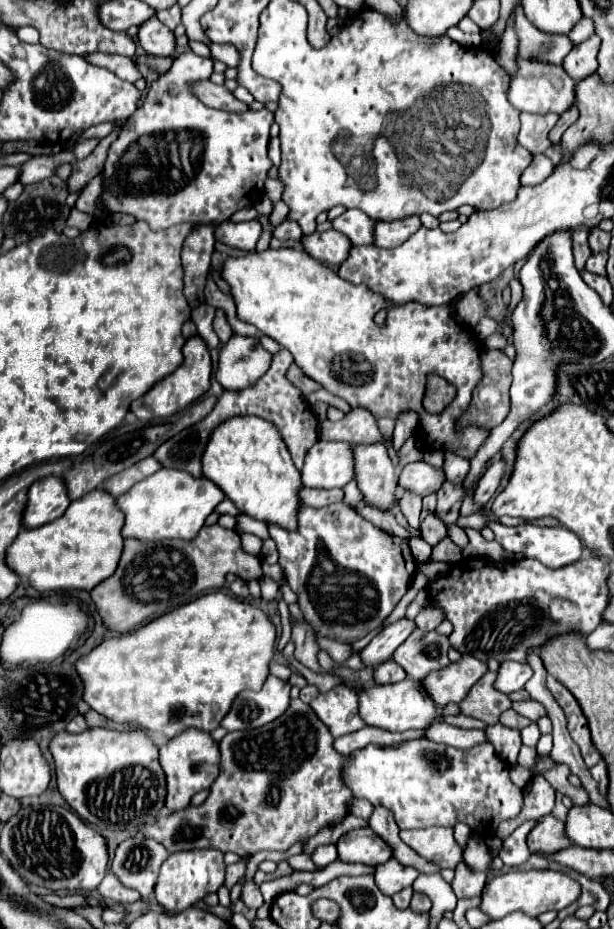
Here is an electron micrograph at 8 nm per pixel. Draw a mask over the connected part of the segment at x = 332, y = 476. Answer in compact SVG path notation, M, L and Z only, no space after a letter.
M317 441L305 455L301 477L305 487L345 487L353 479L351 445L339 441Z

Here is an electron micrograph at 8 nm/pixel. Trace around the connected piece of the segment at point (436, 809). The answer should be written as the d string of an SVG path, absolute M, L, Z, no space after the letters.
M413 739L393 747L363 747L349 755L341 777L353 791L355 799L367 799L371 805L387 807L395 813L395 821L401 829L423 829L433 825L455 827L455 823L465 823L473 833L483 839L495 837L501 821L515 819L523 807L523 789L517 787L509 777L511 765L503 761L491 743L475 745L473 749L461 751L455 747L439 745L429 739Z

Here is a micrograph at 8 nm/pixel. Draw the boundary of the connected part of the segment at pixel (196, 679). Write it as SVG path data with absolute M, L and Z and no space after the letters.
M213 591L207 595L201 595L197 601L191 601L171 613L165 613L161 617L157 617L155 621L139 627L133 633L127 635L119 635L119 637L111 637L103 643L99 643L91 653L83 655L77 661L77 673L81 675L83 683L85 683L85 691L83 691L83 699L91 705L91 709L95 709L97 713L109 717L115 723L123 723L123 725L139 725L145 731L149 731L151 735L159 735L163 739L171 739L175 735L179 735L183 729L187 727L195 727L195 729L203 729L203 731L213 731L219 727L219 723L223 721L223 717L227 715L227 711L231 709L233 699L239 695L239 691L243 689L253 689L259 691L259 687L263 687L265 679L269 677L269 663L275 655L275 625L271 623L271 619L253 603L241 601L233 595L227 595L223 591Z

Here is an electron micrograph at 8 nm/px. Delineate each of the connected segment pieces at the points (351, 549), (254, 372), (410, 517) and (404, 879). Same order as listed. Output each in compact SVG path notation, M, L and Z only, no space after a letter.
M343 503L321 509L303 505L297 533L275 525L269 525L269 531L277 543L279 565L297 593L307 623L317 635L341 643L355 643L379 627L407 593L417 569L407 539L375 527Z
M233 335L219 351L219 367L215 379L227 391L251 387L271 367L271 353L265 351L257 337Z
M403 491L403 495L401 495L401 503L399 503L399 509L401 509L401 513L407 517L409 527L419 529L419 523L421 523L421 519L419 519L419 513L421 513L421 497Z
M389 859L387 863L375 867L375 881L377 887L385 893L385 895L395 895L405 887L411 887L411 883L415 881L415 877L419 875L419 871L415 867L409 865L401 865L397 859Z

